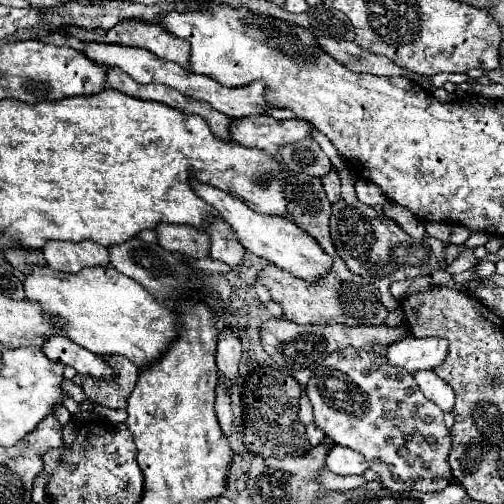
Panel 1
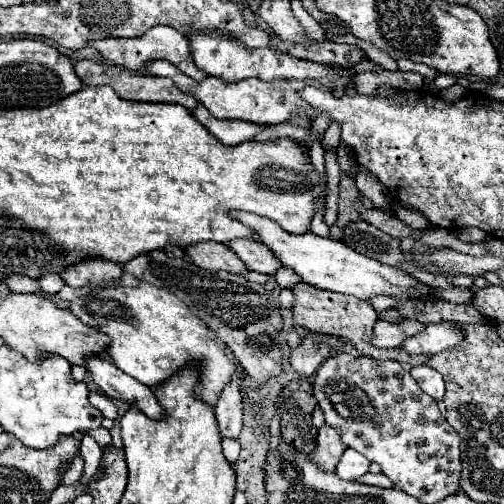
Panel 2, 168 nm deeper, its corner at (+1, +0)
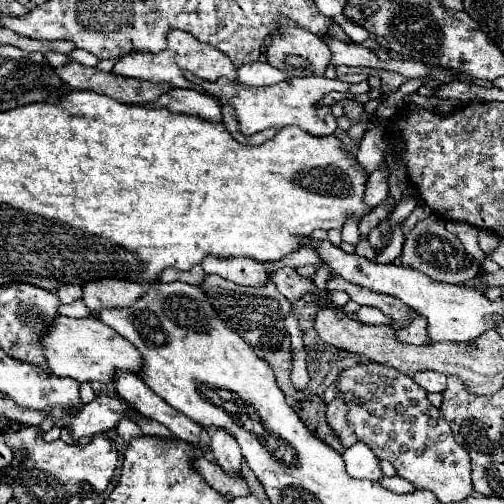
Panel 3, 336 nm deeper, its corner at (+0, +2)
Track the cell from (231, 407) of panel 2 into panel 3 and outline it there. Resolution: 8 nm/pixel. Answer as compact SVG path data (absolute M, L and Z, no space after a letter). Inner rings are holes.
M208 429L208 433L212 437L212 455L222 467L222 471L230 477L242 475L240 473L242 453L240 453L238 443L232 439L232 435L226 433L224 429Z

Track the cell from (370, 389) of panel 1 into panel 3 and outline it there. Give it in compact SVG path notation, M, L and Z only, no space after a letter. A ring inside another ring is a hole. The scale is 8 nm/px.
M366 363L356 365L338 375L338 395L344 395L348 405L348 421L360 441L364 441L376 457L390 461L398 475L408 479L416 485L416 489L432 491L442 503L460 503L472 495L472 479L470 479L470 457L462 445L458 445L452 437L450 425L440 417L438 409L426 399L426 391L416 385L408 375L400 373L398 369L380 365L380 363Z

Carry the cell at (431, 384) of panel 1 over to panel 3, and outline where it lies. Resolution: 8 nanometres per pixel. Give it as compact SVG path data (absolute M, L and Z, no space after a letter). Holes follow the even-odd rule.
M420 371L414 375L414 381L428 393L442 393L446 389L446 375L438 371Z

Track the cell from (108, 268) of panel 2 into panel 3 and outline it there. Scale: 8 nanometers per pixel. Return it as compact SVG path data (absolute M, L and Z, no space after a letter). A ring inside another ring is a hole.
M100 279L84 285L84 303L86 307L96 313L102 309L122 309L132 305L140 295L144 295L148 285L132 283L122 279Z

